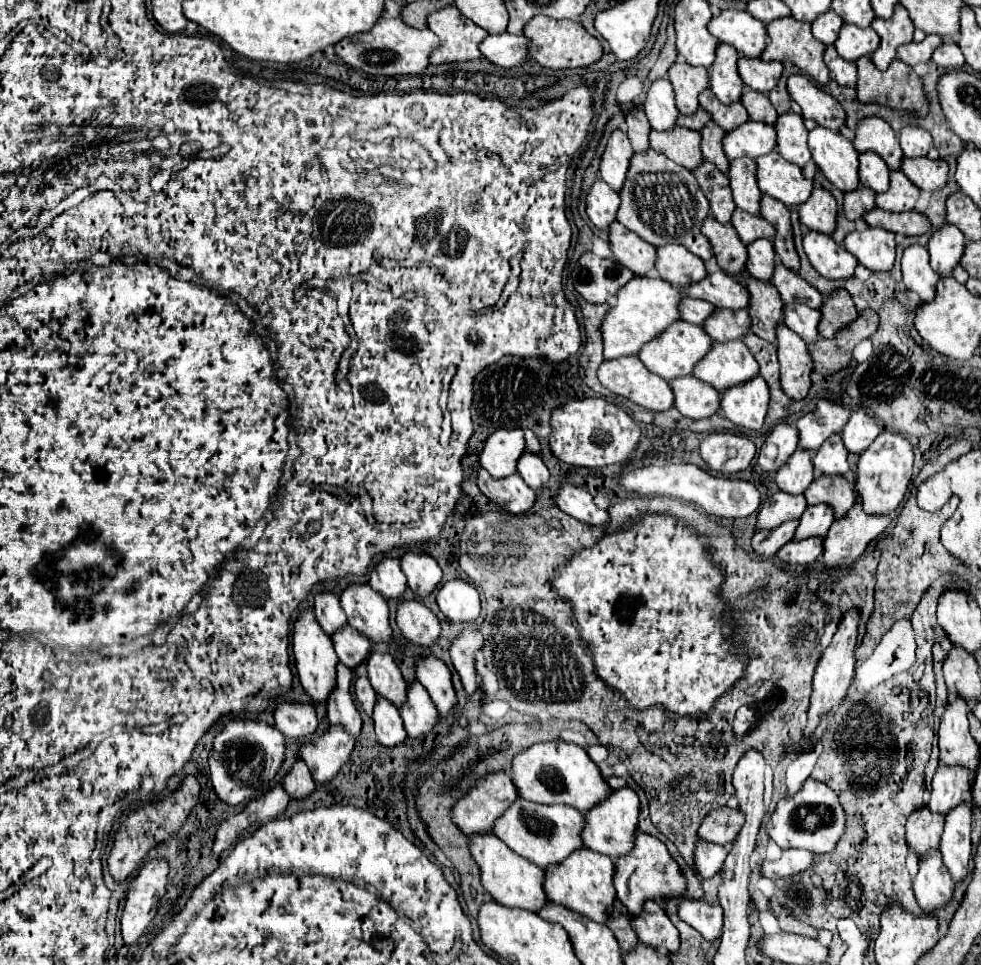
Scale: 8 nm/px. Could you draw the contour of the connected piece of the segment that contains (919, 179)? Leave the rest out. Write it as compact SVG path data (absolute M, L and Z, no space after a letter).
M929 157L917 159L903 159L901 171L923 191L939 191L947 185L949 165L943 159L931 161Z

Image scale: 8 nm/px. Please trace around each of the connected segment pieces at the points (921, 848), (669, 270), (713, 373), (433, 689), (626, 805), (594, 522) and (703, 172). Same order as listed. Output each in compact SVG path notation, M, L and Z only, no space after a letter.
M921 809L913 813L907 821L907 845L913 849L917 859L925 859L931 849L939 849L941 833L943 833L943 817L929 813L929 809Z
M683 245L657 247L655 269L661 279L681 289L699 283L709 275L705 263L699 257L695 257L691 251L683 249Z
M741 341L715 343L711 353L707 353L707 357L699 365L695 365L693 375L725 393L727 389L743 385L757 377L759 363Z
M433 655L423 657L417 661L417 681L431 695L439 715L447 719L457 705L457 693L451 681L451 669Z
M625 787L625 789L613 791L613 795L607 801L601 801L599 805L595 805L591 813L585 813L587 815L587 829L583 831L585 847L611 857L613 861L629 855L635 845L639 813L641 813L641 803L639 803L639 795L633 789Z
M563 485L555 497L555 503L563 513L575 517L577 521L581 521L585 525L607 527L607 523L609 523L609 513L605 509L599 509L593 503L593 497L583 487Z
M703 161L703 165L699 169L695 169L695 177L711 203L713 217L723 225L729 225L731 215L735 211L729 177L725 173L721 173L719 169L715 169L715 165L711 165L709 161Z

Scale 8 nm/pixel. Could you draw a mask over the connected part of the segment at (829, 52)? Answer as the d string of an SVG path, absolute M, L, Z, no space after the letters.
M829 45L829 47L825 49L825 63L827 63L827 67L829 67L833 79L835 79L841 87L855 87L855 83L857 83L857 65L843 61L843 59L837 55L837 51L835 51L833 45Z

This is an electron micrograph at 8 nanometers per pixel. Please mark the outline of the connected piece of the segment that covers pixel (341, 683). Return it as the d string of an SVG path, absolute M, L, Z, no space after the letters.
M339 663L337 665L337 689L335 689L335 695L331 695L327 701L327 715L329 715L331 725L341 725L347 735L359 737L361 715L349 693L351 681L353 681L353 671L347 669L343 663Z

